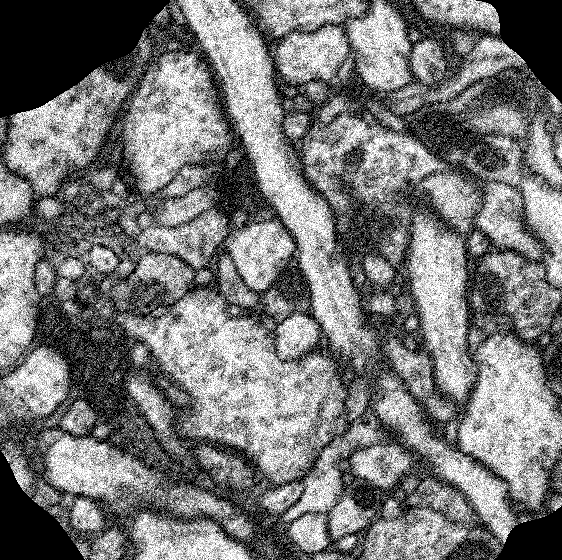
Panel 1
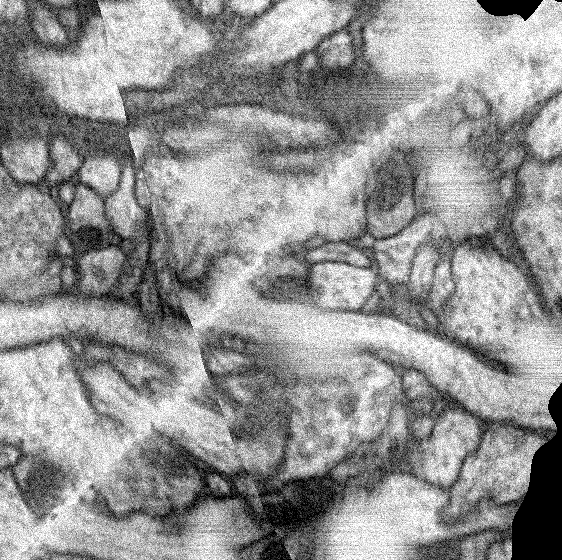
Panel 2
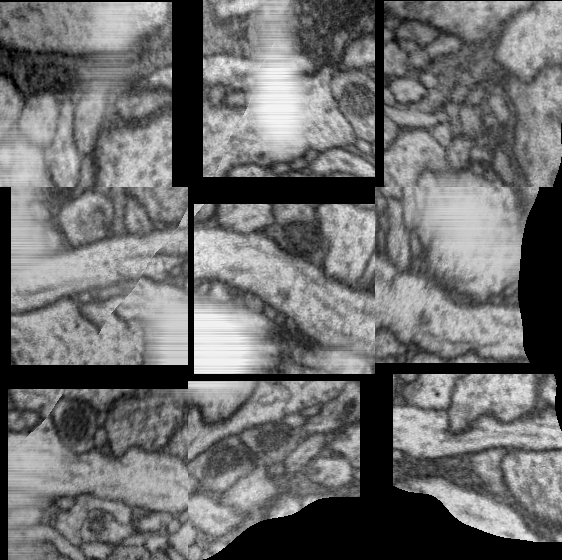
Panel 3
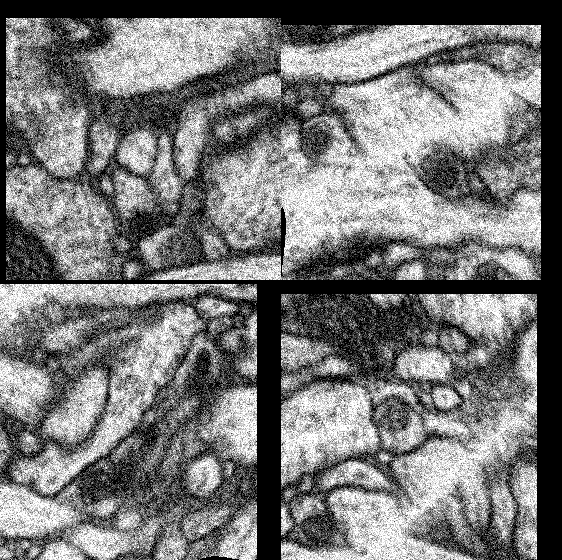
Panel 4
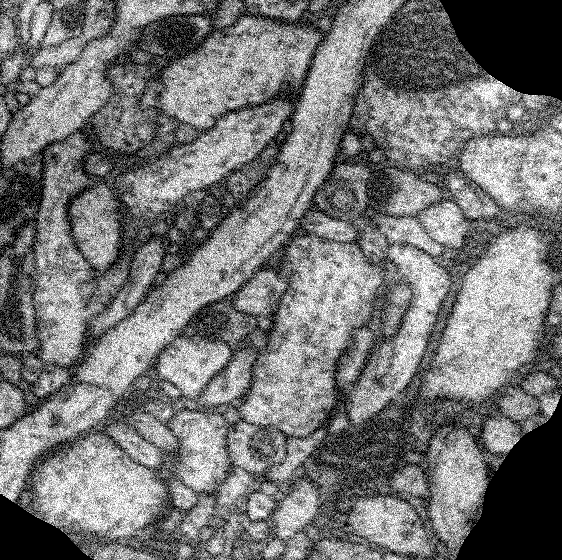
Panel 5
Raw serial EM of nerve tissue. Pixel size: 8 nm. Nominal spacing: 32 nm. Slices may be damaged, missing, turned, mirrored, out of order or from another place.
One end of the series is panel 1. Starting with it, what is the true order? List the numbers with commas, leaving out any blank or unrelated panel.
1, 2, 3, 4, 5

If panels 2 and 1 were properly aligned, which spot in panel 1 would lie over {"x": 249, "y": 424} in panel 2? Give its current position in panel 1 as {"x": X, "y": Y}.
{"x": 421, "y": 216}

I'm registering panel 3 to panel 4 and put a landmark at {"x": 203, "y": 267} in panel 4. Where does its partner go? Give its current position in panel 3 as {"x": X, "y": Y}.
{"x": 123, "y": 238}

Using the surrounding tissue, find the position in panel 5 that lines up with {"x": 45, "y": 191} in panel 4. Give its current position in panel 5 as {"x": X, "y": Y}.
{"x": 463, "y": 123}

